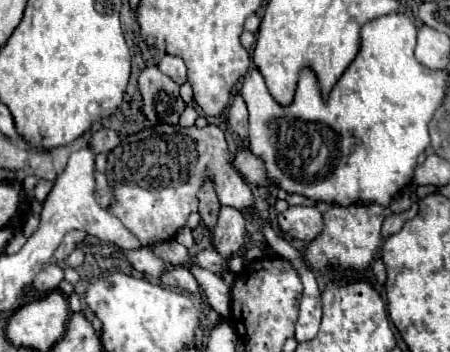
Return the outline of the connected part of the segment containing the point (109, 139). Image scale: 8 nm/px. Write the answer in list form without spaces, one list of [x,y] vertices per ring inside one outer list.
[[[100,128],[92,134],[90,138],[90,146],[92,150],[98,154],[98,152],[110,152],[114,150],[116,146],[120,144],[120,134],[116,130],[110,130],[110,128]]]

